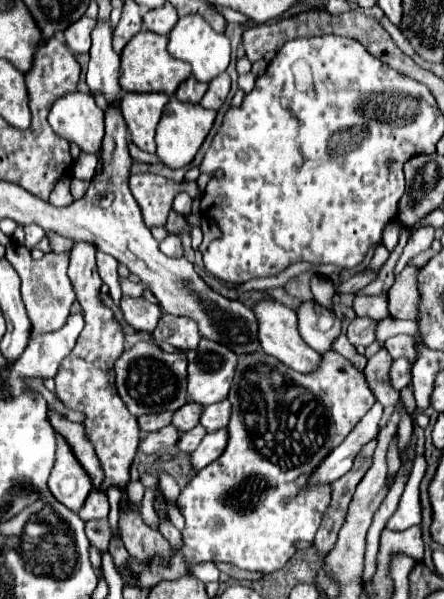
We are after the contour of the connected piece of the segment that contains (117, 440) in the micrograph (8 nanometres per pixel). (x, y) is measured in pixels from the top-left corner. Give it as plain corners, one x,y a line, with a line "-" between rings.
74,245
70,253
70,267
68,267
68,277
72,281
76,301
82,305
86,327
82,329
76,347
72,353
62,361
54,381
56,381
56,395
64,403
66,409
74,409
84,413
84,429
88,441
94,445
96,457
100,461
100,467
104,471
104,481
100,489
106,493
110,487
118,487
122,497
120,497
120,509
130,509
132,503
128,501
126,495
126,485
130,483
130,465
136,455
138,439
140,439
140,429
136,423
136,417
130,415
118,393
114,393
114,361
120,357
120,353
110,353
110,341
114,345
122,345
124,333
122,327
118,325
114,313
110,307
104,305
100,299
100,285
102,279
96,271
96,261
94,261
94,245

